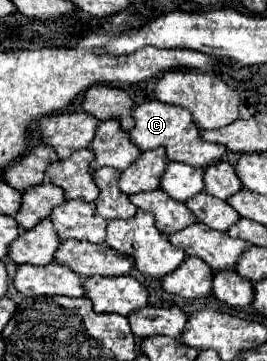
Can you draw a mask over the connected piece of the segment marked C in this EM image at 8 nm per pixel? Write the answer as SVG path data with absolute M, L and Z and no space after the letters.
M148 100L144 104L138 104L132 108L132 118L134 118L134 128L128 132L130 140L140 148L140 150L152 150L152 148L164 148L166 156L172 162L182 162L188 166L196 168L206 168L212 162L218 162L222 154L226 152L224 146L220 144L210 144L200 138L200 130L192 122L192 116L186 108L180 106L170 106L158 100Z

